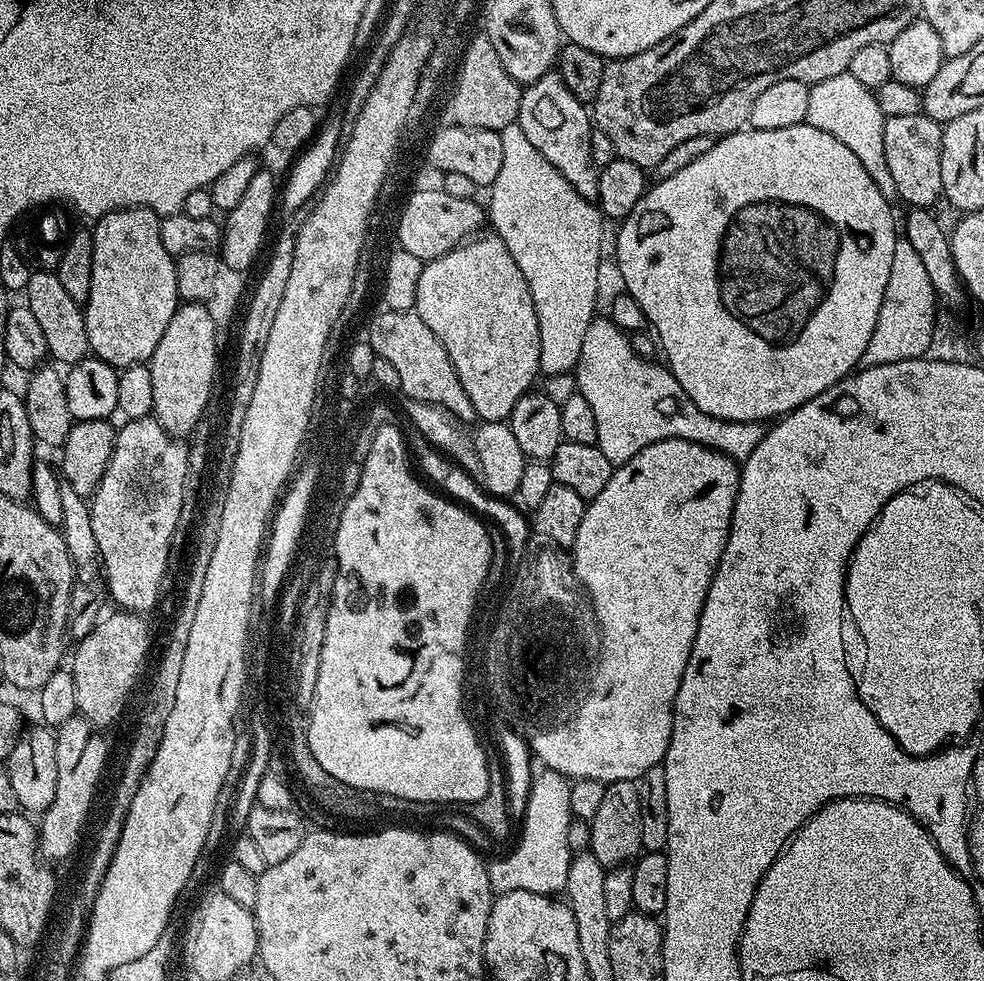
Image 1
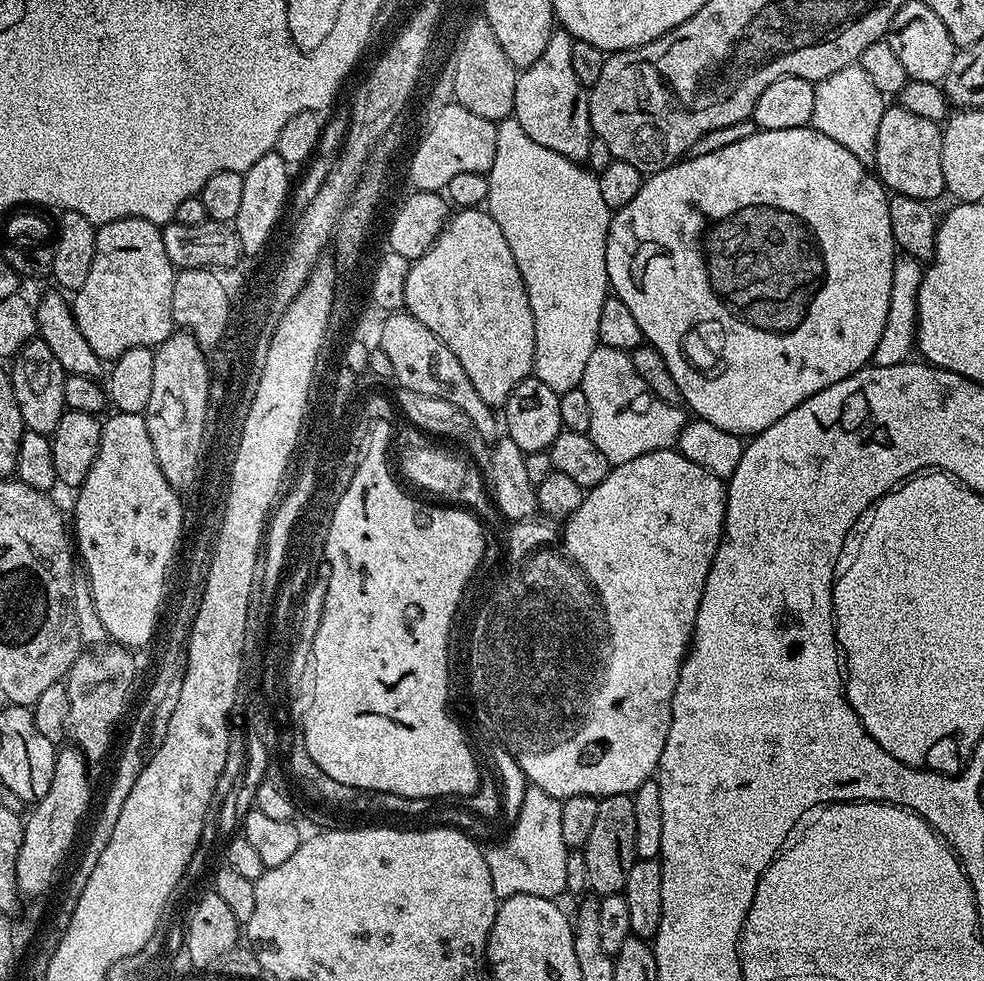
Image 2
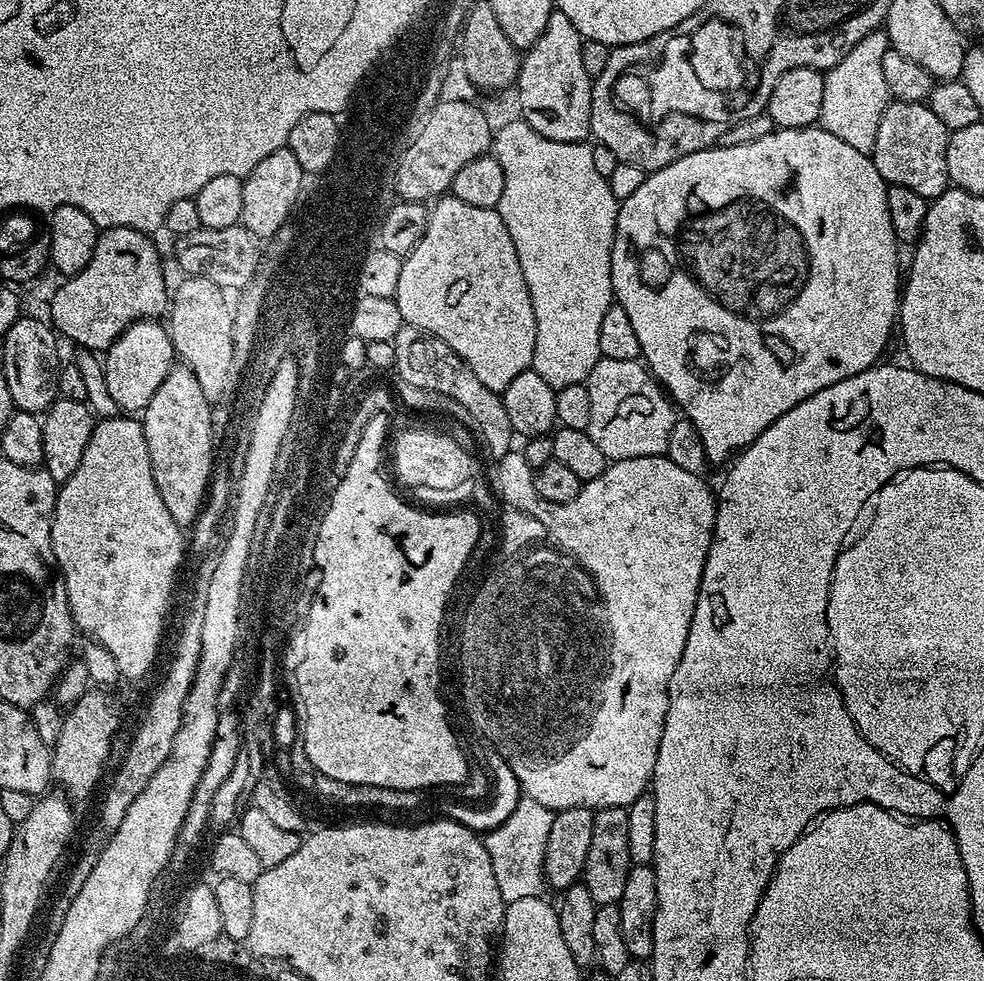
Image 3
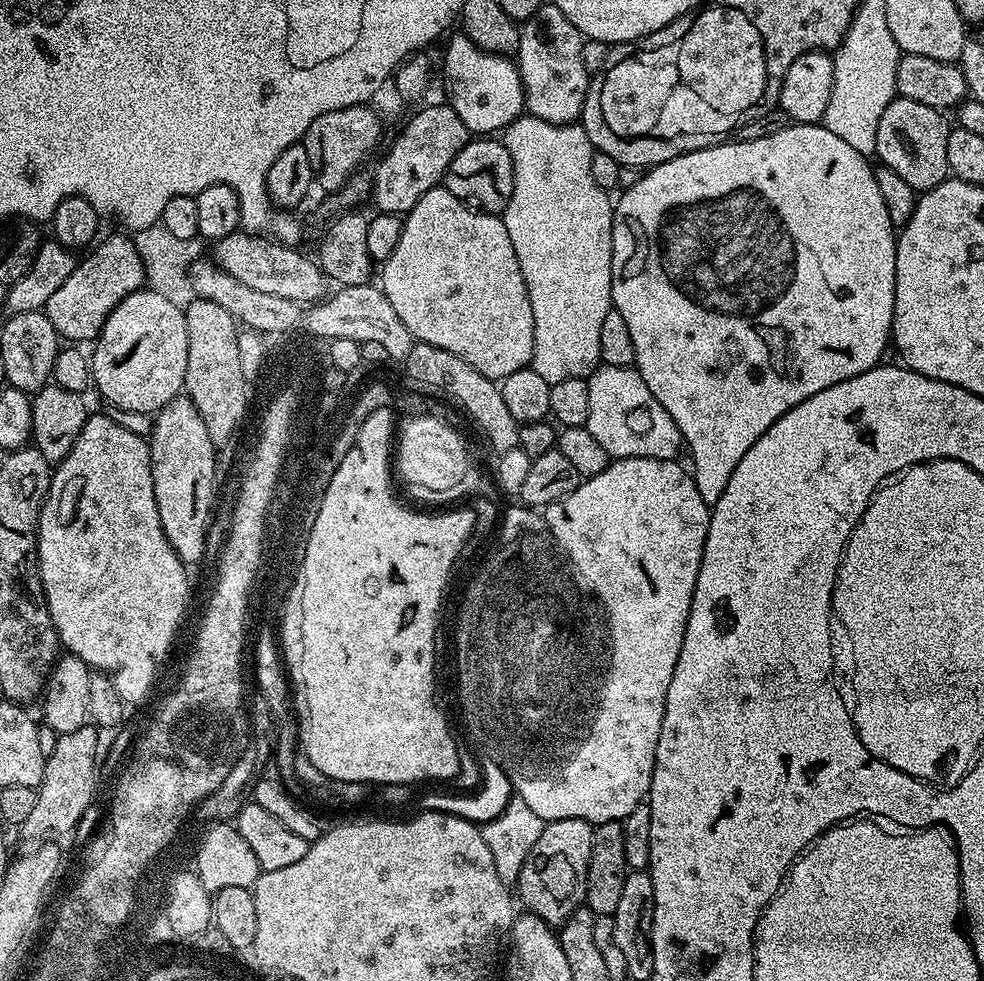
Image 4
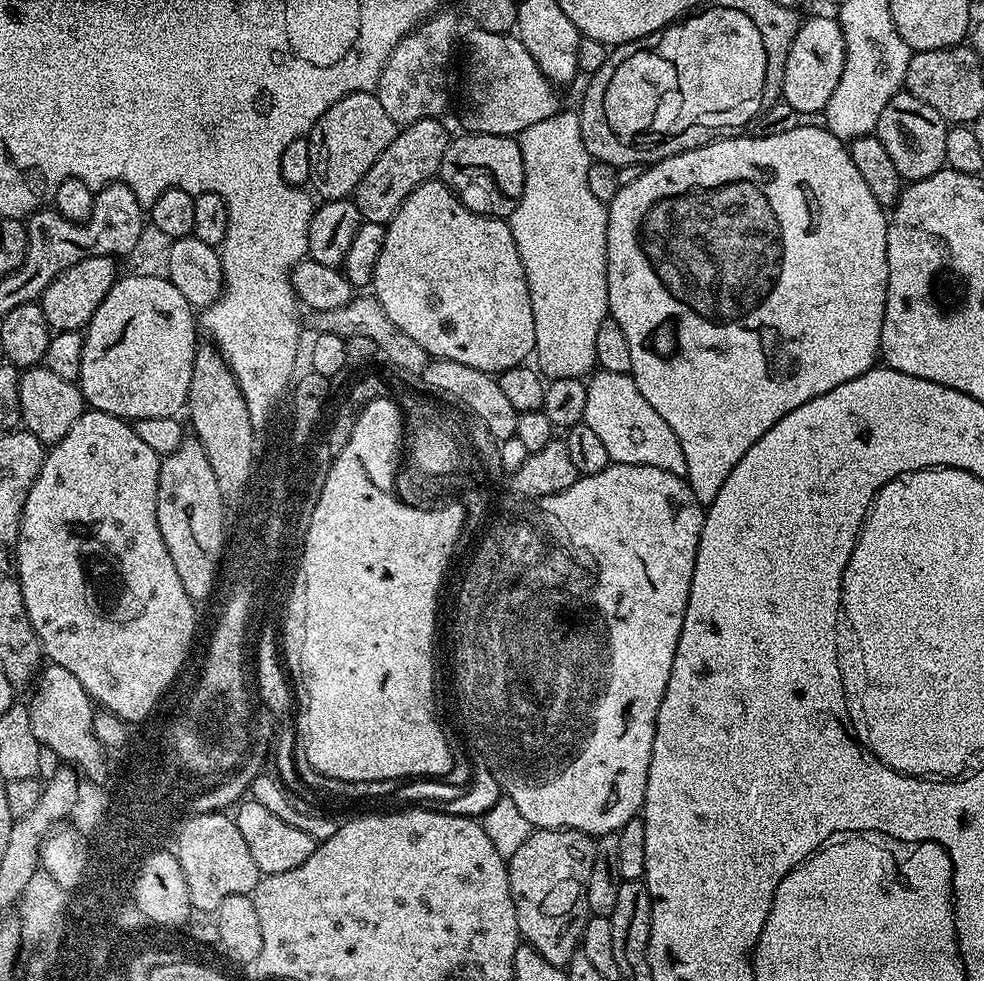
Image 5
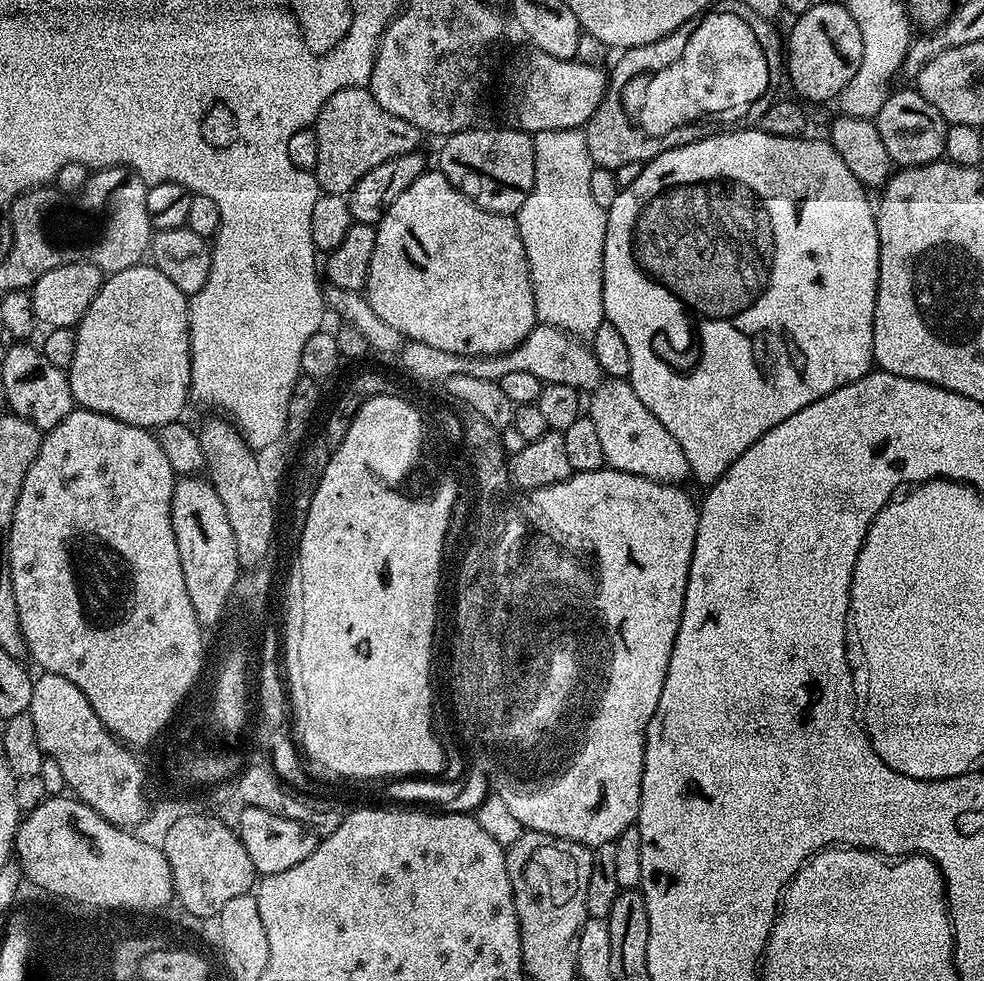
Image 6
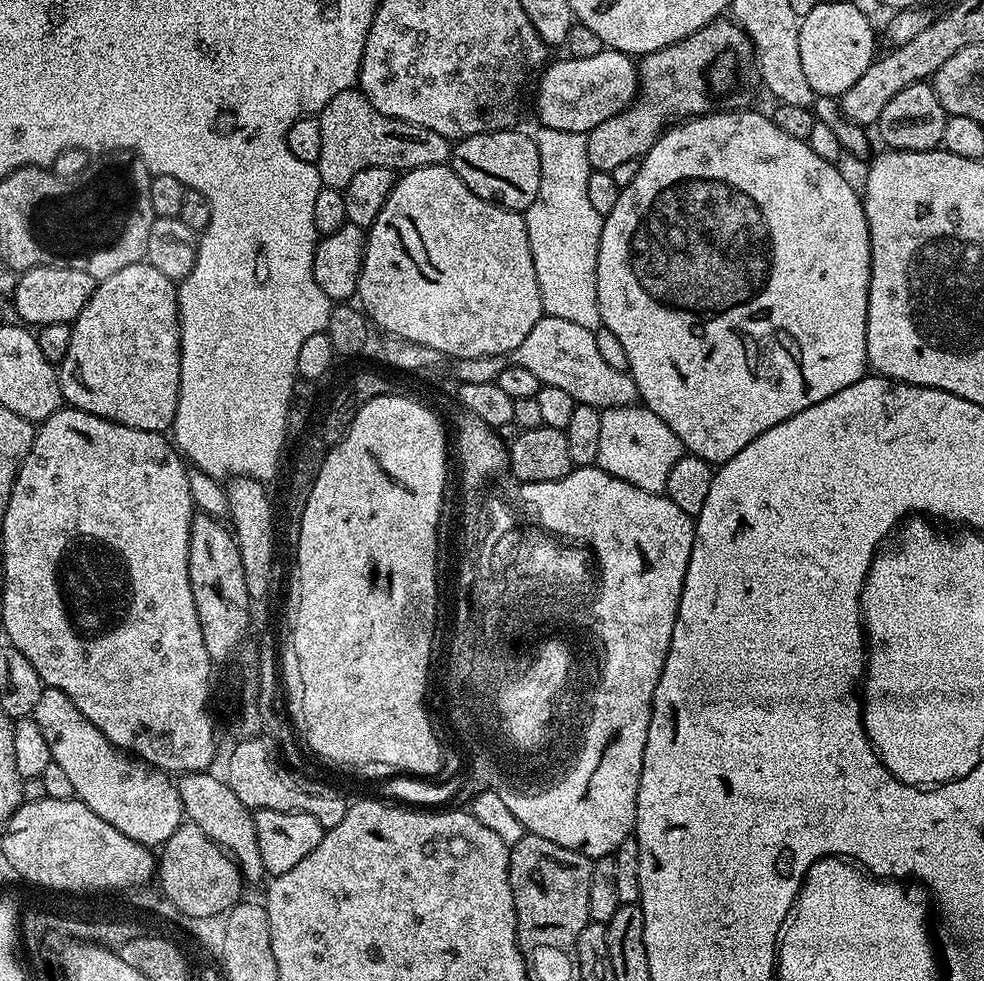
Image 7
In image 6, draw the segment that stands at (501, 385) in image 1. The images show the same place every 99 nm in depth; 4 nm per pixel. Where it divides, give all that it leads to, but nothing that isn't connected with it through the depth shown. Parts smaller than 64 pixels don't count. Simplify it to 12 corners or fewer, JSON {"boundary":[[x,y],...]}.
{"boundary":[[425,170],[366,295],[408,340],[514,350],[538,321],[515,219]]}

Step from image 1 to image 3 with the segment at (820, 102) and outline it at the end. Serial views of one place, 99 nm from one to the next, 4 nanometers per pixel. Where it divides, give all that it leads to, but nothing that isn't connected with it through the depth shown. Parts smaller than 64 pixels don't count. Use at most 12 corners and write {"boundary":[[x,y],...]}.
{"boundary":[[888,33],[824,72],[819,127],[871,153],[890,97]]}

